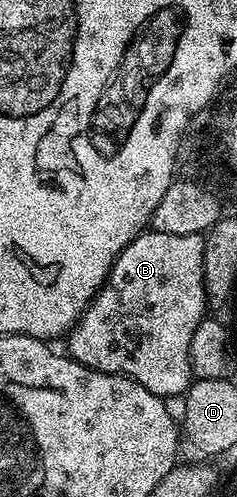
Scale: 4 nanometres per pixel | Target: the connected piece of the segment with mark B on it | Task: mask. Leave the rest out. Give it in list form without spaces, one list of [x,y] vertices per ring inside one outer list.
[[[144,231],[134,237],[129,247],[117,255],[111,274],[66,338],[69,356],[90,369],[121,373],[141,383],[145,391],[153,391],[153,395],[164,399],[186,394],[193,380],[189,343],[193,343],[193,331],[205,320],[203,312],[209,309],[203,282],[203,239],[202,233],[167,235],[154,231]]]

